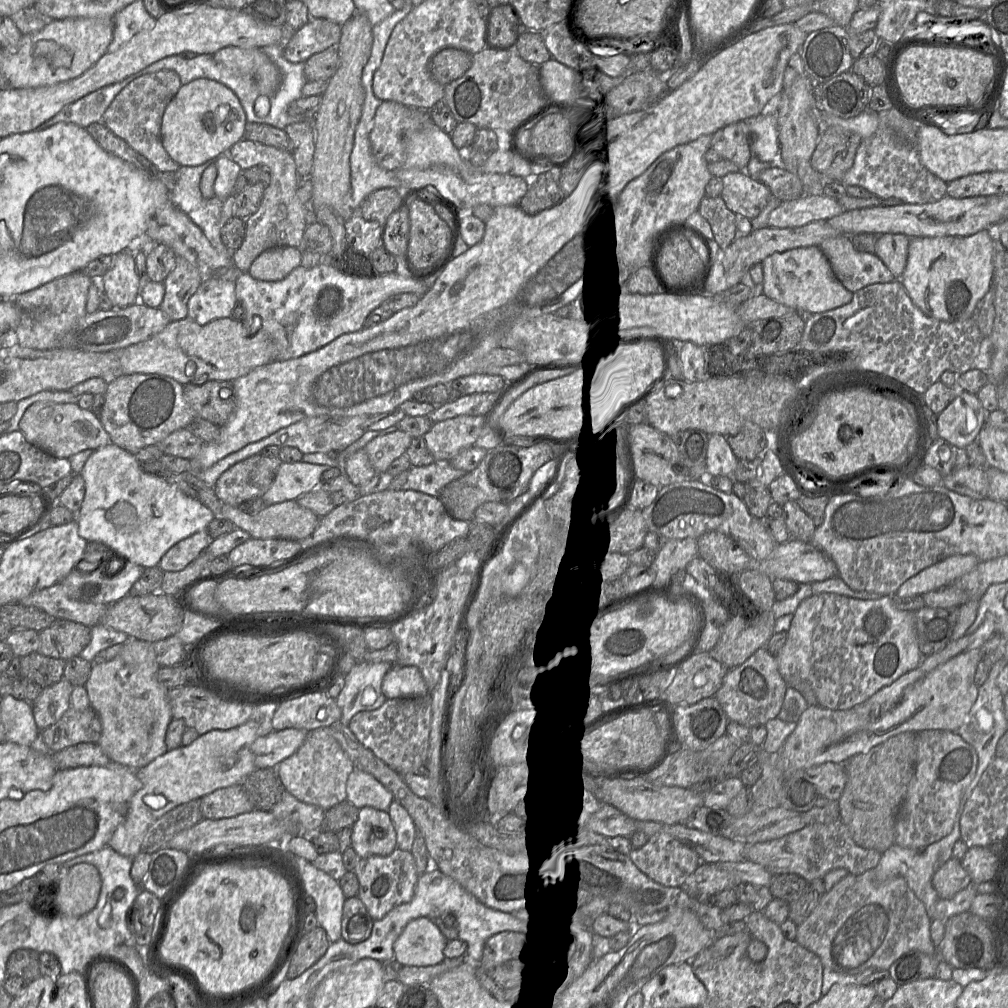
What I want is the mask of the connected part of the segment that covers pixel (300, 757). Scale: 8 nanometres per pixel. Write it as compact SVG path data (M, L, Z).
M330 727L310 730L302 746L277 764L277 773L284 789L299 801L324 811L347 800L346 783L353 770L352 762L332 735Z

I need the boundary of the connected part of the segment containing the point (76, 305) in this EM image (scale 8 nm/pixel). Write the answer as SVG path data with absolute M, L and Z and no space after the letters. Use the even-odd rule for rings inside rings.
M77 271L14 297L14 303L21 311L20 323L15 331L15 341L20 346L33 349L55 348L57 337L86 314L90 285L91 277L83 271Z

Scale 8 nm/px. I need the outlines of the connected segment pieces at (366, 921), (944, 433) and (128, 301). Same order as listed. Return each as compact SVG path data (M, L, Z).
M358 896L346 898L342 910L341 938L350 944L366 940L374 920Z
M966 391L956 398L936 417L938 436L949 444L965 448L977 440L987 423L987 412L978 397Z
M124 250L114 255L112 266L102 278L104 293L114 308L124 308L139 302L140 276L132 253Z

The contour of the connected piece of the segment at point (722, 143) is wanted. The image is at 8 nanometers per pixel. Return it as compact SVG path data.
M747 122L730 123L717 130L712 136L711 148L722 159L733 162L745 171L751 158Z

